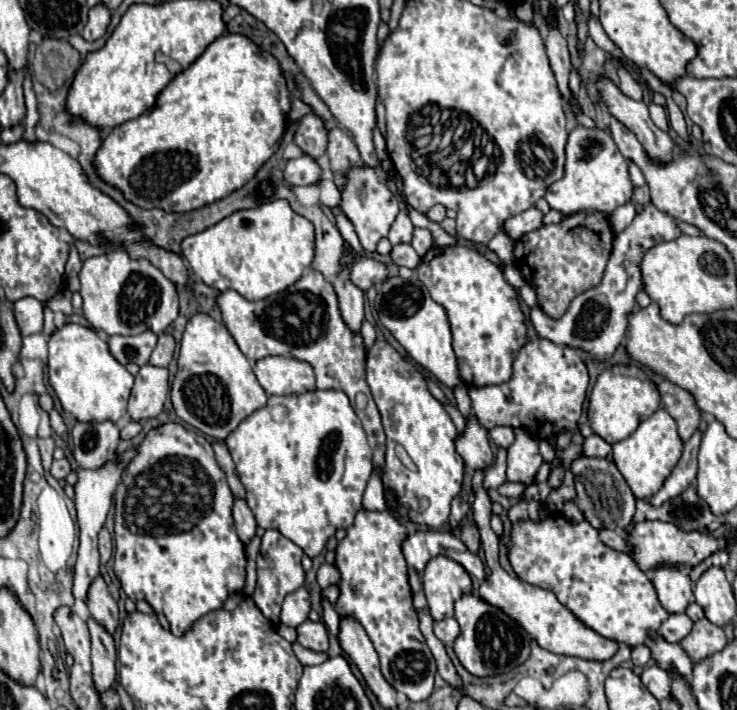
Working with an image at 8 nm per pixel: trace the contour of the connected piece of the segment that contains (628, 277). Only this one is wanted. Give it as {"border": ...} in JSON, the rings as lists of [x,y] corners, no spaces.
{"border":[[[654,204],[644,206],[634,222],[622,230],[620,234],[614,236],[614,246],[610,254],[610,262],[606,266],[606,272],[602,276],[602,282],[582,294],[578,294],[568,310],[558,318],[546,316],[540,308],[532,308],[530,320],[536,328],[536,332],[542,338],[550,338],[558,346],[570,346],[570,348],[580,348],[586,352],[590,358],[598,362],[606,362],[612,358],[614,350],[618,344],[624,340],[626,326],[628,326],[628,312],[634,310],[636,306],[636,292],[642,290],[642,278],[640,278],[640,260],[652,244],[658,244],[660,240],[674,240],[682,232],[676,228],[676,220],[664,212],[660,212]]]}

